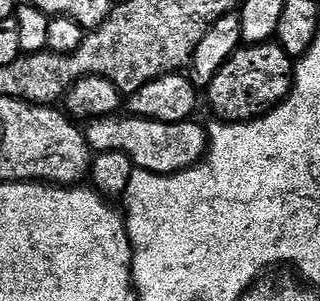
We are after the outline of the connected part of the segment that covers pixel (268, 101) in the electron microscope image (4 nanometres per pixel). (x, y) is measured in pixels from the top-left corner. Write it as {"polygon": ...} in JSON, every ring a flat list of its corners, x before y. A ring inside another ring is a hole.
{"polygon":[[276,42,249,44,239,47,237,52,220,66,216,78,204,96,210,99,210,108,219,121,228,124,246,124,250,120,271,112,279,102,285,100,294,84,295,61]]}

